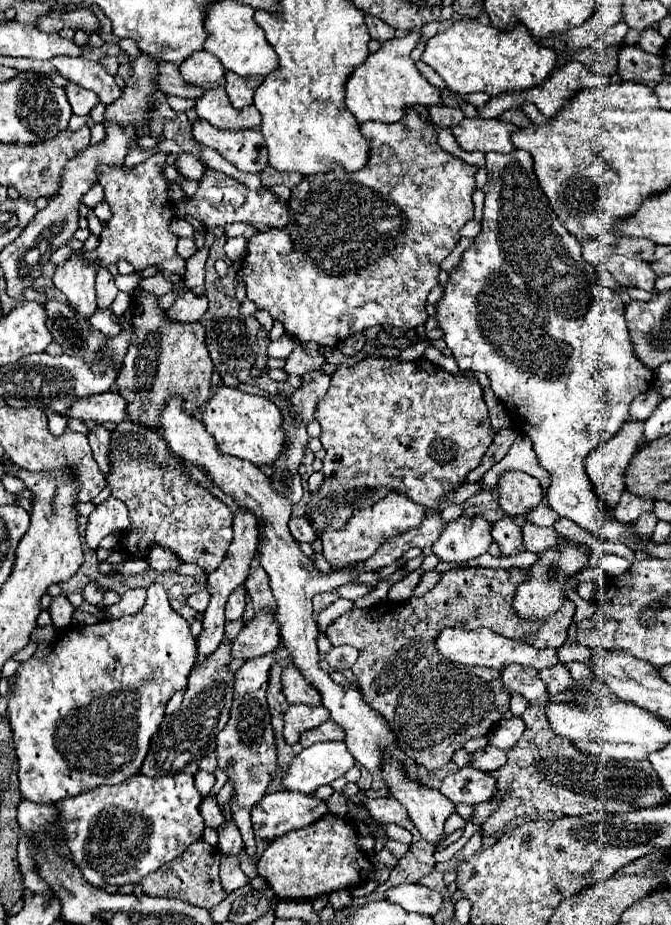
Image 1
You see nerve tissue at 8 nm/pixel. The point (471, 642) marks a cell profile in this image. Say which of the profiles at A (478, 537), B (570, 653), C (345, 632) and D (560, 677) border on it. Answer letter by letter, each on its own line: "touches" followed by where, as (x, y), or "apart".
A: apart
B: touches (557, 655)
C: touches (493, 632)
D: touches (549, 666)

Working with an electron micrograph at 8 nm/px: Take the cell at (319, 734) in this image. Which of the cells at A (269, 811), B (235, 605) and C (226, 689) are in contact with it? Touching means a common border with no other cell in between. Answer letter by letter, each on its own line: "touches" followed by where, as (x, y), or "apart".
A: apart
B: apart
C: apart

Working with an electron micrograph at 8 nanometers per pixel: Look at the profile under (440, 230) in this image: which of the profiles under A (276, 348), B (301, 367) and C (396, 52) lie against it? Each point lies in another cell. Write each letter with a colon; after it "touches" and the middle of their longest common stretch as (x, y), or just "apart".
A: touches (293, 336)
B: touches (312, 341)
C: touches (387, 122)

